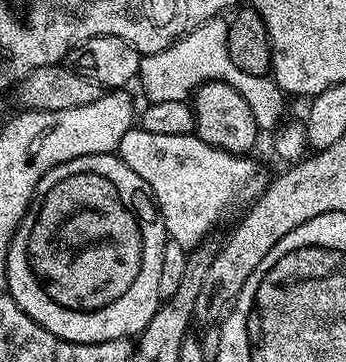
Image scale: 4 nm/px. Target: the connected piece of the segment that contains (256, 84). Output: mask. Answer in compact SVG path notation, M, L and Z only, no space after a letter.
M222 17L210 18L208 22L193 28L193 32L184 34L161 52L140 57L137 86L143 89L148 103L165 100L187 102L196 88L206 82L224 82L241 92L241 96L245 96L245 101L249 103L253 120L257 120L260 131L274 131L284 121L283 110L285 114L289 102L275 79L266 74L249 76L249 72L241 72L241 68L237 68L237 64L229 60L227 22Z

